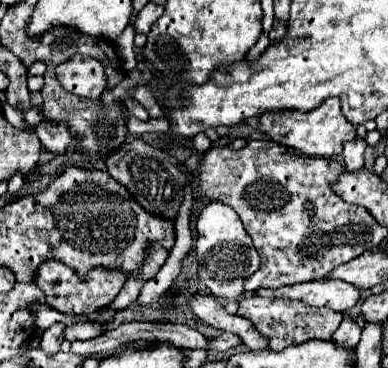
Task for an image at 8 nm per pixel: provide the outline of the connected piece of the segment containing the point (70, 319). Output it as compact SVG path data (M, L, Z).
M35 303L31 309L35 309L33 313L33 319L37 323L37 329L39 333L45 331L45 327L51 327L53 323L63 323L63 325L69 325L69 323L75 323L75 321L87 321L83 315L67 315L67 313L59 313L59 311L53 311L51 307L43 305L43 303Z

